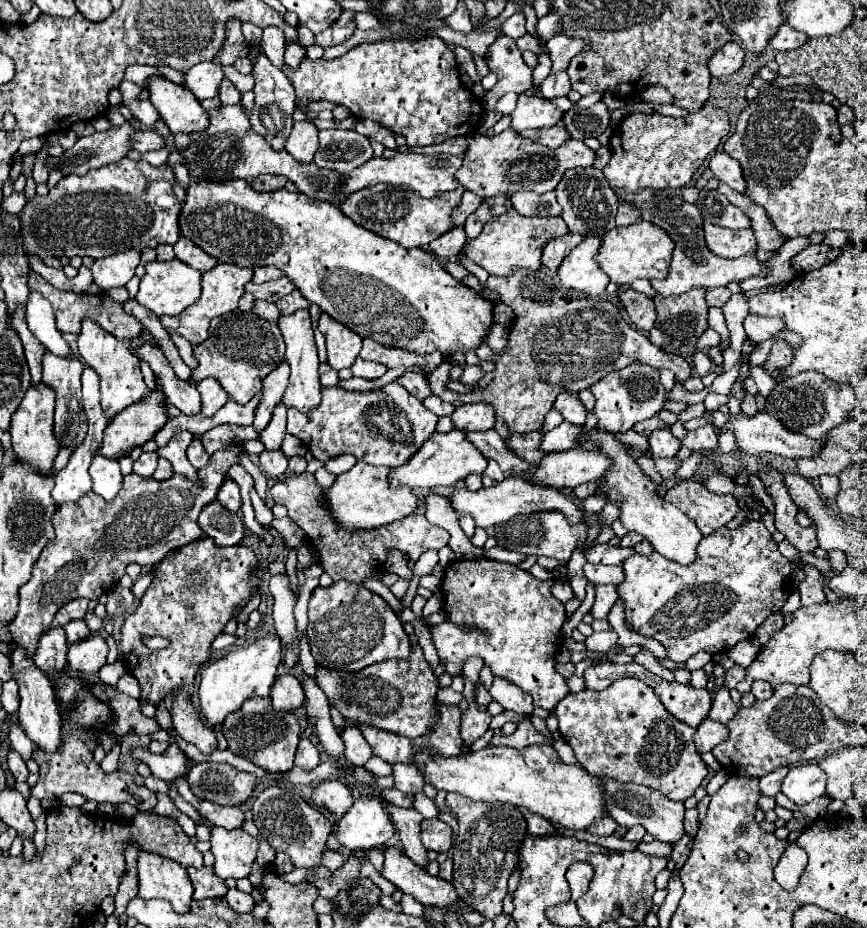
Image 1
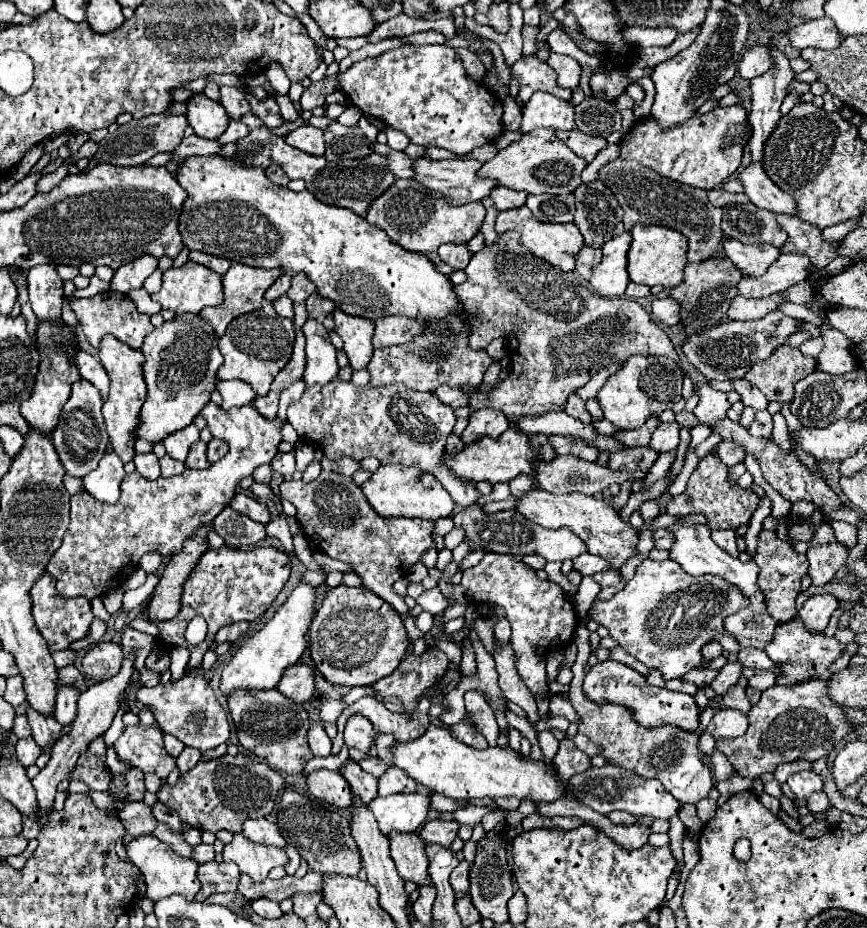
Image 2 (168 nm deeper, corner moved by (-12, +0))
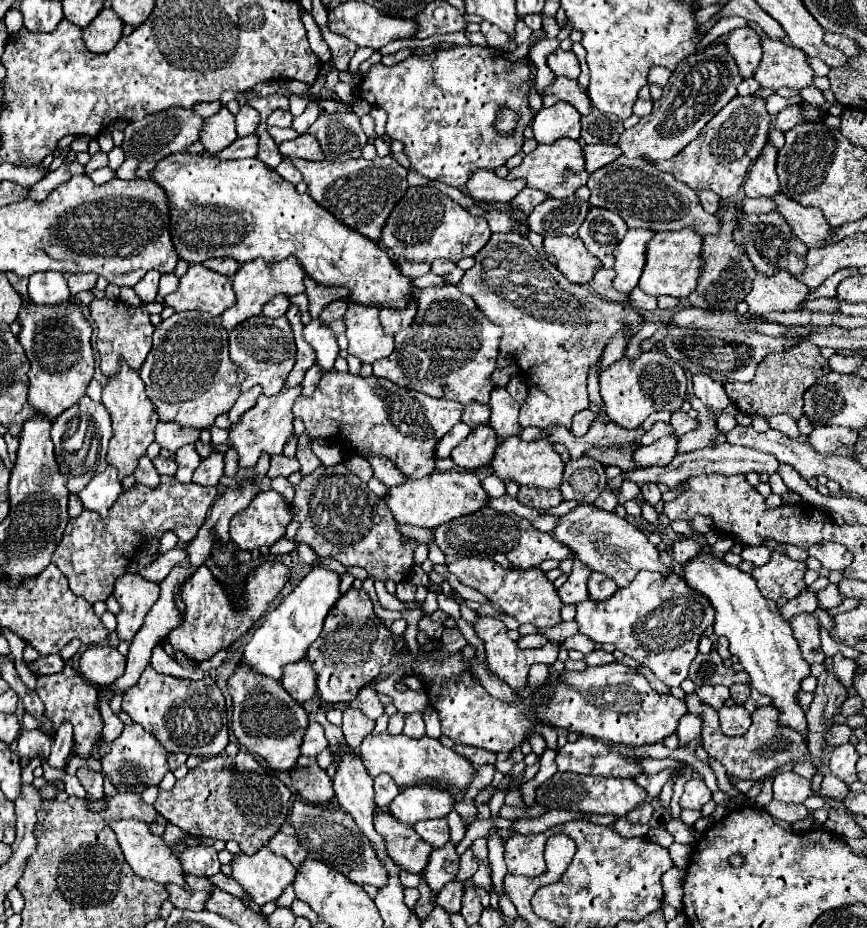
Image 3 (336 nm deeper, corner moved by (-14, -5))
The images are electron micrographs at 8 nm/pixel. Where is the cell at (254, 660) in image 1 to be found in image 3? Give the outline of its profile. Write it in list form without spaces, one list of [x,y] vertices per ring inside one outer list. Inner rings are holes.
[[[312,568],[310,574],[304,576],[300,584],[292,590],[292,594],[286,596],[282,604],[274,608],[262,620],[262,624],[254,630],[254,636],[246,644],[246,650],[244,650],[244,664],[248,664],[260,674],[266,674],[278,680],[282,676],[284,664],[302,660],[308,646],[318,638],[326,614],[332,610],[332,606],[342,596],[340,580],[342,580],[342,574],[330,568]]]

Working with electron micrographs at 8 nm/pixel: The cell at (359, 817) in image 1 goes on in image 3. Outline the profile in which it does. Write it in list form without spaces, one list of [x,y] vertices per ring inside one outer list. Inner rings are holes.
[[[414,784],[402,790],[388,806],[392,816],[414,826],[420,820],[446,818],[454,810],[454,794],[430,784]]]

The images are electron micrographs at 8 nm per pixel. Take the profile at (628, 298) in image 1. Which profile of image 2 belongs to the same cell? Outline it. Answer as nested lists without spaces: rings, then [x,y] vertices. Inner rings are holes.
[[[656,297],[652,301],[652,315],[660,325],[672,327],[680,321],[680,305],[670,297]]]

